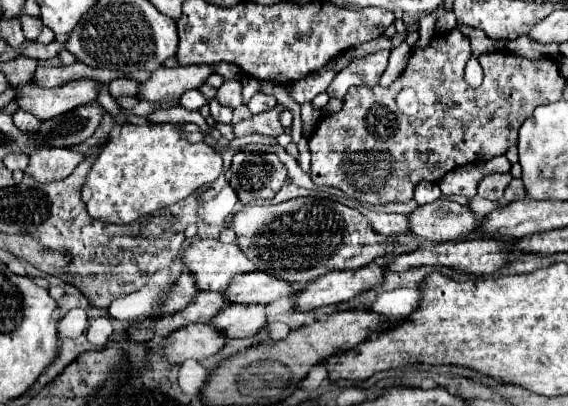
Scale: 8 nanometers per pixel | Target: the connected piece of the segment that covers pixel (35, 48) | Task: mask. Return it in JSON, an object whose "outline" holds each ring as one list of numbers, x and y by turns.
{"outline":[[33,41,33,43,25,45,23,53,25,53,27,57,33,57,33,59,37,59,37,61,43,61,43,59,57,57,59,49,63,49,63,47,65,47,65,45,63,45,63,43,57,43,57,41,53,41,53,43,47,43,47,45]]}

